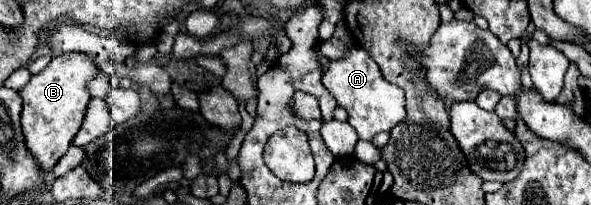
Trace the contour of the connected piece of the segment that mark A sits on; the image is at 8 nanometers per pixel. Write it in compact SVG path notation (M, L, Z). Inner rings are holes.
M355 45L343 59L329 63L327 73L323 75L323 85L335 97L337 105L347 111L347 123L363 141L373 141L381 131L389 133L405 119L405 93L383 79L377 63L359 45Z

